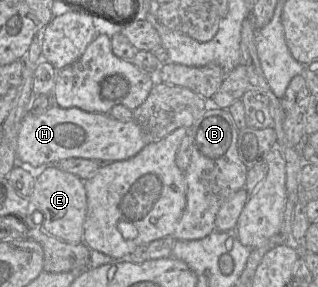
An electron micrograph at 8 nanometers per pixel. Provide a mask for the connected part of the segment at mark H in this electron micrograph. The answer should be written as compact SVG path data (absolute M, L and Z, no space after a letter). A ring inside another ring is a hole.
M54 104L41 114L26 114L17 136L17 159L32 167L55 165L69 158L85 158L103 164L129 159L138 154L148 143L143 130L134 121L118 121L106 113L86 112L76 107L61 108Z

